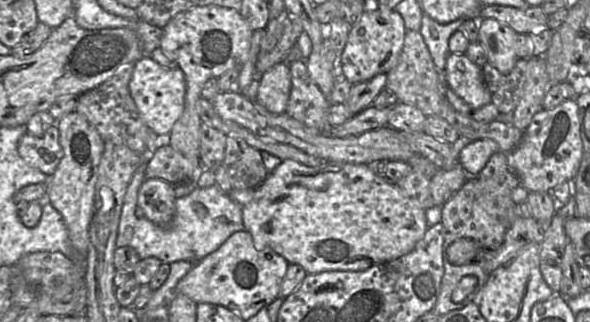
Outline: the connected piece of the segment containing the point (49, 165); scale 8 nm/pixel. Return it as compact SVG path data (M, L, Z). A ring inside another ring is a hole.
M57 125L40 137L25 133L18 142L18 153L29 166L51 177L63 157Z

